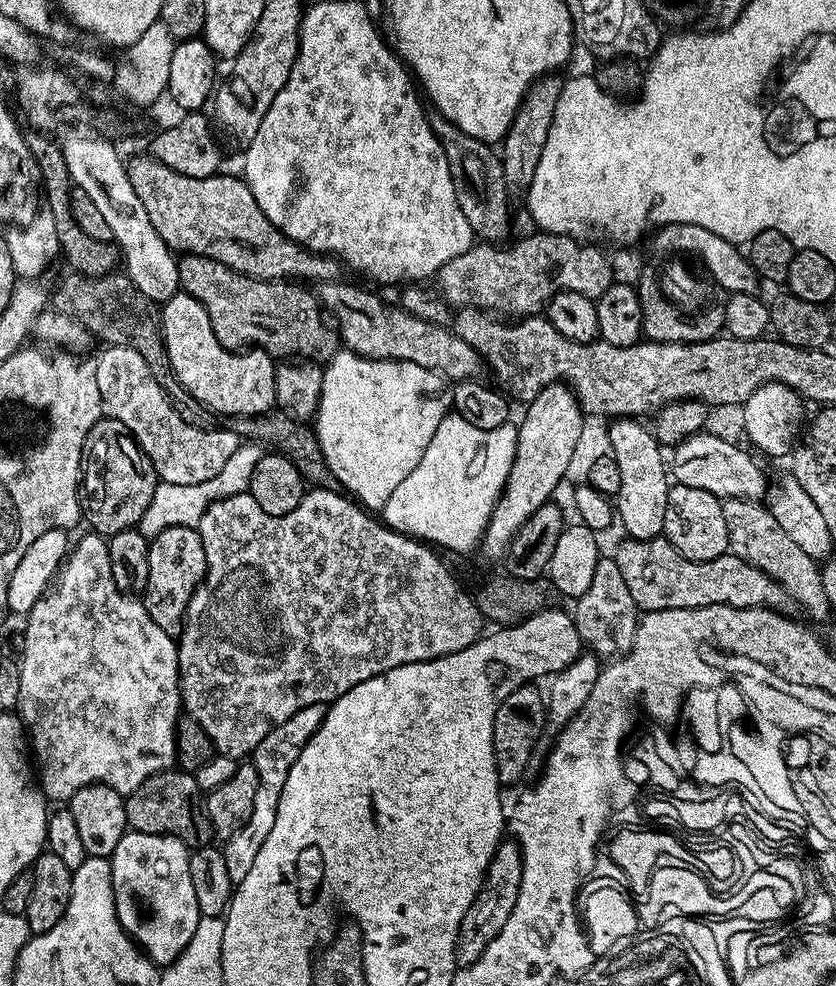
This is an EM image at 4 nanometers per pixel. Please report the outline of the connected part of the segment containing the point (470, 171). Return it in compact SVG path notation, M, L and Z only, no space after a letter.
M439 114L431 117L432 129L446 154L446 162L450 166L450 178L454 182L454 198L458 198L458 206L466 222L470 222L470 230L473 237L480 242L504 242L509 239L508 231L512 228L512 208L510 197L504 185L504 161L498 155L497 149L491 144L484 143L478 138L470 138L466 130L458 130L454 122L450 122L445 116Z

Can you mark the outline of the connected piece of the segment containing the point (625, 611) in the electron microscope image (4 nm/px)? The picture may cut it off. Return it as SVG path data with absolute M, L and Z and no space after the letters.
M601 557L594 568L593 581L586 594L579 596L575 604L576 608L573 607L572 610L575 629L587 649L601 658L621 657L631 650L642 613L630 596L630 590L613 557Z

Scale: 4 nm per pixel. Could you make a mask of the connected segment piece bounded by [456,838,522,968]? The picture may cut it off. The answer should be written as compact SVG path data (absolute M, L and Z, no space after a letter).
M512 838L501 839L500 845L494 850L488 873L484 876L484 884L460 923L456 939L456 963L460 968L478 962L478 958L482 958L482 950L486 950L486 946L499 934L502 926L506 926L506 918L510 918L518 902L518 890L521 886L520 845Z

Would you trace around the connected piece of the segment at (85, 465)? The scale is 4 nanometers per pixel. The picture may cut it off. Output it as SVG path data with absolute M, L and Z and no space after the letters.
M102 418L93 426L84 443L80 478L80 511L93 533L109 538L119 531L135 529L154 498L157 483L150 458L122 422Z

